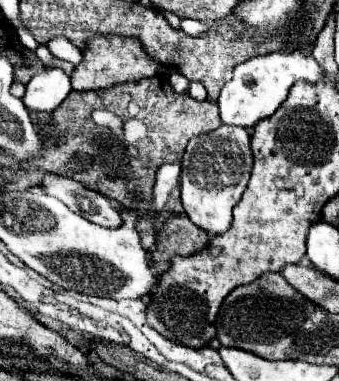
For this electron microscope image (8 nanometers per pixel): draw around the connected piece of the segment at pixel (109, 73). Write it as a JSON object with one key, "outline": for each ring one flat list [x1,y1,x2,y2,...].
{"outline":[[94,36,86,40,86,48,82,50,82,62,72,72,72,88,74,90,100,90,108,86,116,86,130,80,142,80,156,76,162,64,154,64,152,58,142,50,142,42,138,38,122,38,122,36]]}

